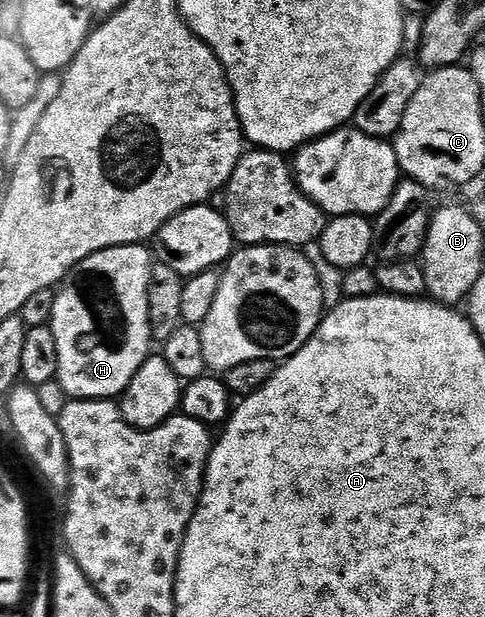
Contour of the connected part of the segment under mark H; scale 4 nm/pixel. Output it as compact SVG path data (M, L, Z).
M145 245L117 246L96 252L70 271L54 296L52 316L48 323L56 336L56 353L60 355L58 377L64 392L71 399L117 399L128 388L132 376L152 353L148 294L155 259Z

